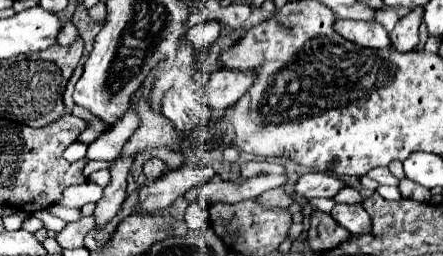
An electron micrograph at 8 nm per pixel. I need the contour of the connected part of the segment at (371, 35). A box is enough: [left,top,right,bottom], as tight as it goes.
[334,19,390,49]

